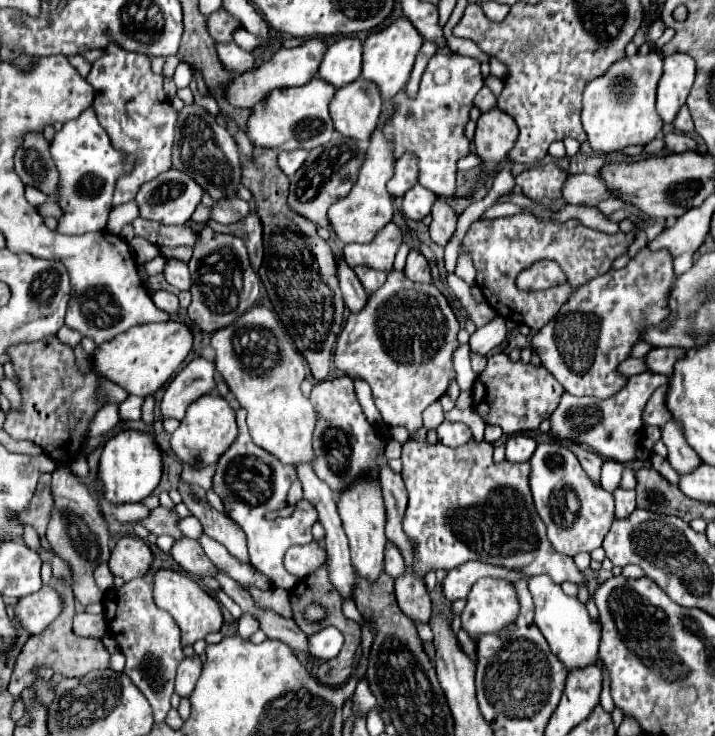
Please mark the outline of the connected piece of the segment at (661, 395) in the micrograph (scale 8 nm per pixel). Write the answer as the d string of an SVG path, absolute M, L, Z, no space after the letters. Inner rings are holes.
M662 386L648 400L648 404L644 408L644 414L642 414L642 420L644 420L646 426L662 428L672 418L670 410L666 408L666 392L668 392L668 386Z

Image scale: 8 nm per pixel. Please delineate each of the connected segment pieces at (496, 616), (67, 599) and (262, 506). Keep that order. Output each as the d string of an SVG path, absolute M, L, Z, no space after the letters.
M484 578L478 584L472 586L468 594L468 604L462 610L462 628L476 640L480 634L490 634L490 632L500 632L508 624L514 622L518 616L518 598L514 594L514 586L508 580L494 580L494 578Z
M52 580L52 586L62 594L64 600L64 610L62 614L42 632L36 636L30 636L28 642L22 646L18 658L16 658L16 666L60 666L62 676L86 676L90 670L106 670L110 668L110 654L104 648L104 644L96 638L78 638L72 632L72 616L74 616L74 594L72 588L68 588L62 580Z
M246 410L236 412L238 418L238 438L232 446L220 456L216 476L214 476L214 492L222 498L228 514L236 520L248 538L248 554L250 564L270 578L272 586L276 588L294 588L298 578L286 572L282 564L282 554L272 556L272 542L270 542L270 526L274 530L274 522L266 522L264 514L268 510L278 510L286 506L286 494L290 484L296 480L296 470L292 466L284 466L278 458L256 446L248 434L246 426Z

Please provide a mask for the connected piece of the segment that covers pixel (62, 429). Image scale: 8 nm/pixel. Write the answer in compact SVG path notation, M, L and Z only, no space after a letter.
M46 336L42 342L12 346L6 354L10 356L18 378L22 406L20 410L10 408L6 412L4 430L16 440L38 444L44 454L58 464L74 462L86 442L94 414L104 406L98 398L98 376L94 372L82 374L76 366L74 350L68 344L62 344L58 336Z

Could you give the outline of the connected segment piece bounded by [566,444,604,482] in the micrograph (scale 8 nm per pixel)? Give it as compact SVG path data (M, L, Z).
M566 444L566 448L570 448L570 450L578 456L578 460L580 460L584 472L586 472L594 482L598 482L598 480L600 480L600 468L602 468L602 462L604 462L604 460L602 460L598 454L594 454L594 452L582 448L580 444L578 444L578 446L576 446L576 444Z

